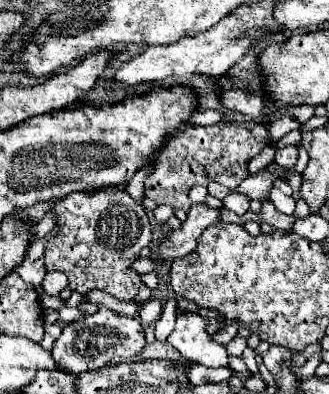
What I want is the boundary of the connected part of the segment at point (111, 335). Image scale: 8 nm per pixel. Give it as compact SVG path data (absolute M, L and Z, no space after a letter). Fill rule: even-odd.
M99 307L95 315L81 317L79 321L73 321L63 327L61 337L53 345L53 359L63 371L71 373L81 373L81 371L91 371L99 369L111 363L111 359L121 357L121 359L131 359L139 355L145 349L145 329L139 323L139 319L119 315L107 307Z

